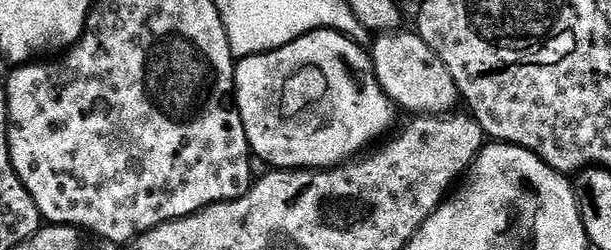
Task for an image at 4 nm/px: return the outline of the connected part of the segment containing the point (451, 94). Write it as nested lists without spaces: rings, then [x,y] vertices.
[[[405,31],[386,32],[372,41],[371,59],[379,86],[398,109],[406,108],[409,114],[444,116],[452,113],[456,109],[453,107],[459,104],[459,93],[451,70],[447,70],[443,58],[439,58],[416,31]]]

